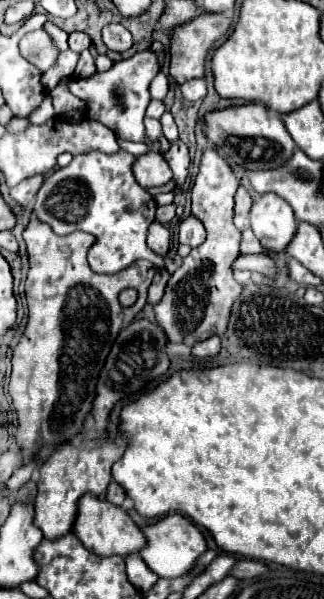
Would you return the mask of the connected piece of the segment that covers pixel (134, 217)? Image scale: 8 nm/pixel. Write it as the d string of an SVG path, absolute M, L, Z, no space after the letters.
M125 151L113 155L75 155L67 167L47 175L37 193L35 215L51 225L57 235L85 231L95 237L95 245L87 255L95 273L117 273L137 259L147 259L155 267L163 267L163 259L153 255L145 243L147 229L155 221L157 203L145 189L141 189L141 185L137 185L131 165L133 155Z

